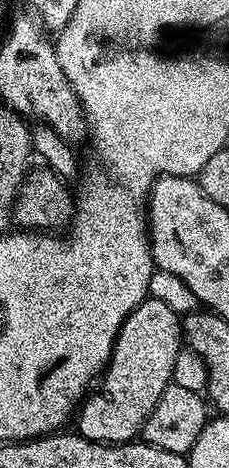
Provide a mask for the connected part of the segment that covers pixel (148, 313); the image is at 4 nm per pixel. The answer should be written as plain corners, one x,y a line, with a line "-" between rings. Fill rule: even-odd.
146,297
124,320
114,341
110,365
96,389
81,403
76,414
77,433
93,442
121,444
141,435
156,400
171,386
176,356
184,349
182,318
161,300

